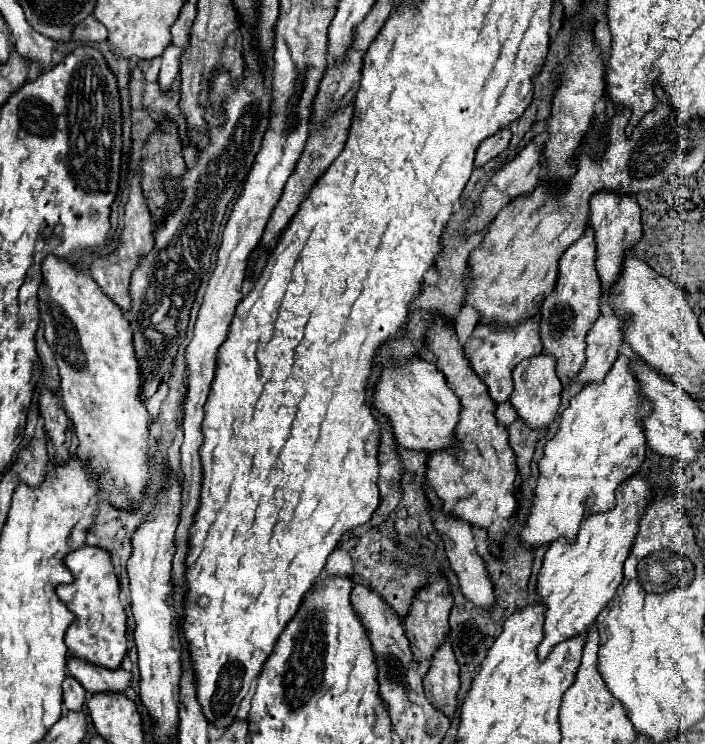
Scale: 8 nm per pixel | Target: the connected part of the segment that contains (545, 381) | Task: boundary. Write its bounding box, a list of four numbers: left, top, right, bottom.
[509,354,561,430]

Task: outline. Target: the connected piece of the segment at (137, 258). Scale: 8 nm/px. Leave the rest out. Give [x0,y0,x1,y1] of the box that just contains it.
[91,176,153,312]

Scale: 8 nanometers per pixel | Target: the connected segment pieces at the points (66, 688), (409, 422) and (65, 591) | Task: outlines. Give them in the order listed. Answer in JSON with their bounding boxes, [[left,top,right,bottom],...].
[[63,676,85,712],[375,358,461,454],[55,546,127,670]]

